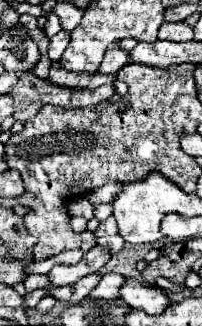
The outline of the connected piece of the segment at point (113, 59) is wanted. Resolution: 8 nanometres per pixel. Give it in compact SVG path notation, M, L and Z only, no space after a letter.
M113 42L113 44L109 44L109 48L107 48L107 52L105 52L105 58L103 58L103 62L101 62L101 70L99 72L103 72L103 74L117 74L123 66L127 66L131 62L131 58L129 58L129 52L125 52L121 46L119 46L119 42Z

